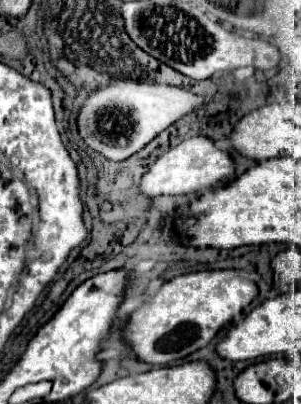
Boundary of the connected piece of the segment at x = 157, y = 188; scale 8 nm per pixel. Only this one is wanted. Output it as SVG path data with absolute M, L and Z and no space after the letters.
M196 135L196 137L182 141L180 145L172 147L168 153L164 153L150 167L150 171L142 177L140 189L148 197L204 193L204 191L210 191L214 185L228 181L234 175L234 169L236 169L236 161L232 159L230 153L218 149L214 139L210 139L206 135Z

